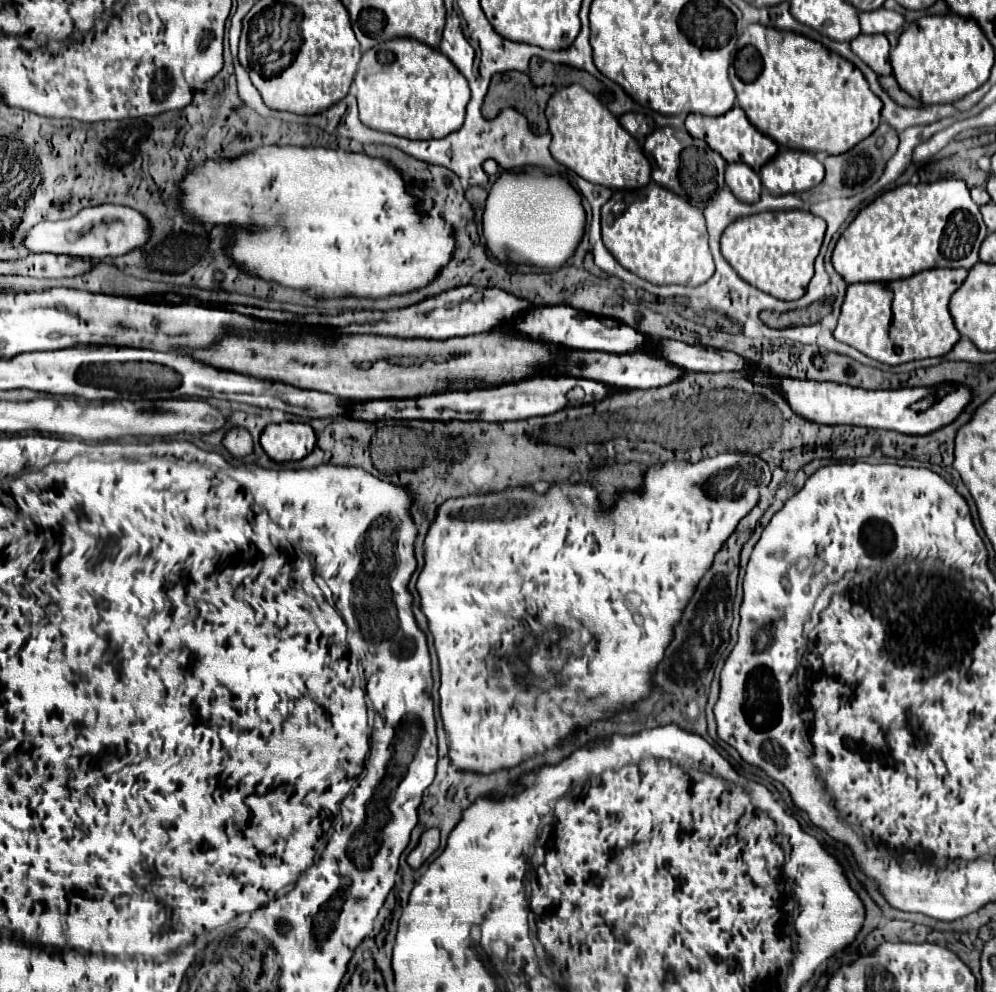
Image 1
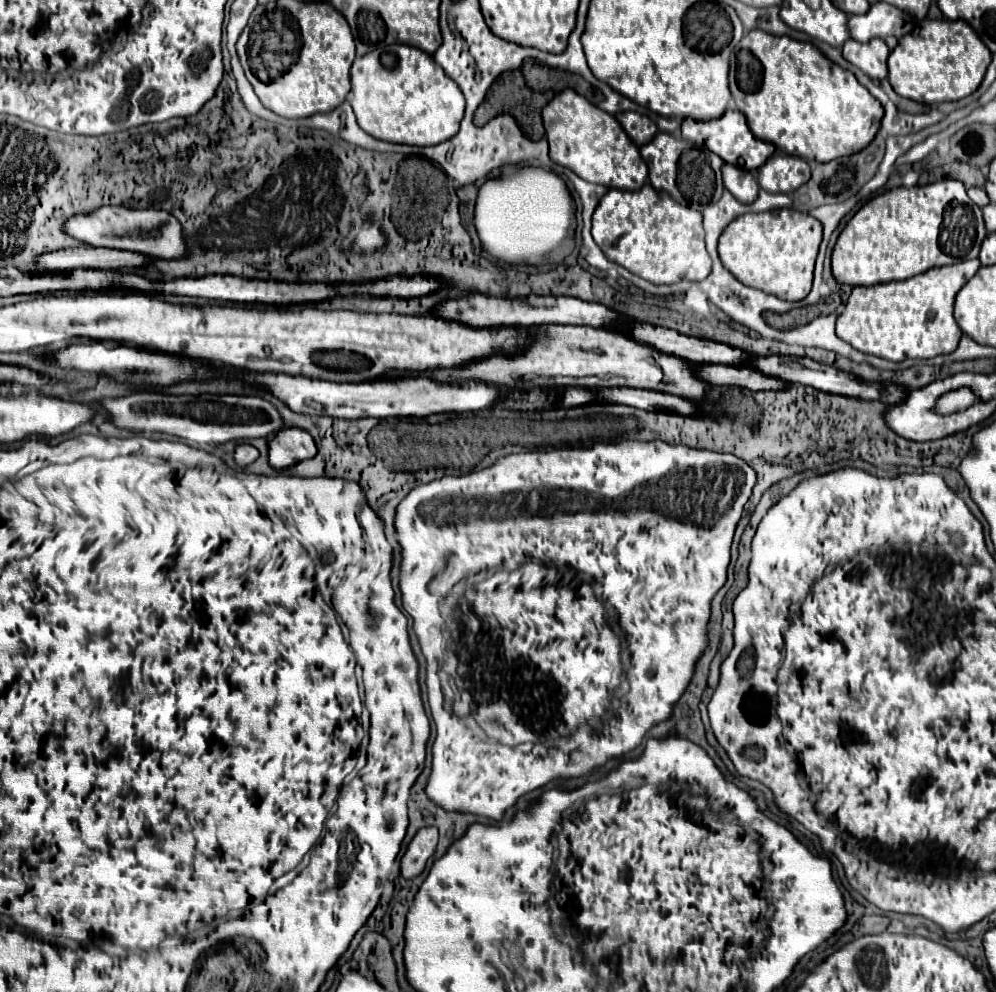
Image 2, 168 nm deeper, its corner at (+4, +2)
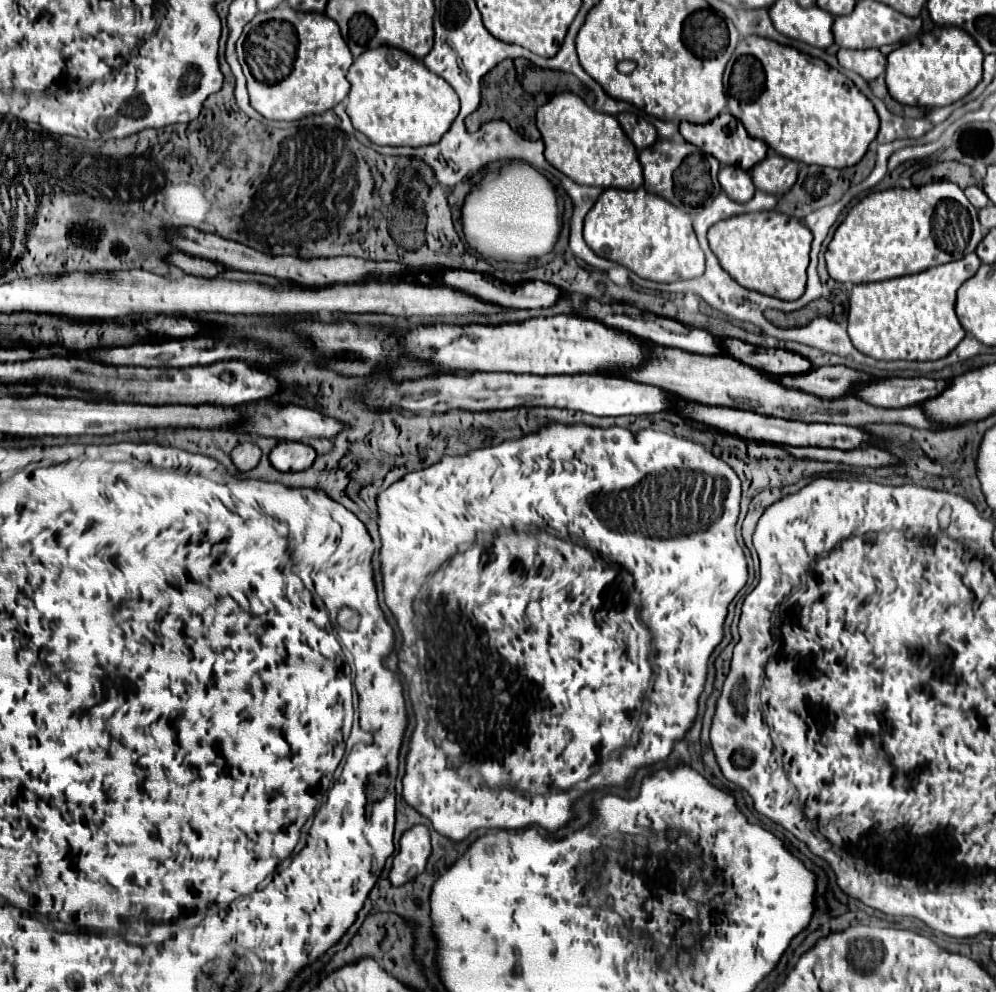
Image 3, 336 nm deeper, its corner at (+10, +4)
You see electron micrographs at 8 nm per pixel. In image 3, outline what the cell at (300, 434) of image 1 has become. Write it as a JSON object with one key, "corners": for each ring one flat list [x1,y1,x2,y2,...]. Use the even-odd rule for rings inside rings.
{"corners":[[279,441,269,453,269,461,279,471,303,471,313,465,317,453,307,443]]}

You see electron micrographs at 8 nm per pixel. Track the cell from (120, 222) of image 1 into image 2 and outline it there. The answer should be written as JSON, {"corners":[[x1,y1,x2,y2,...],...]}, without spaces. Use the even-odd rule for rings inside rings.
{"corners":[[99,207,91,215,75,215,65,223,65,231,79,239,85,241,93,247,111,247,111,249,129,249,129,251,139,251,147,253,153,257,161,259,181,259,185,251,183,241,183,227,181,223,167,211,157,211,157,209,143,209,143,211,133,211,125,207]]}

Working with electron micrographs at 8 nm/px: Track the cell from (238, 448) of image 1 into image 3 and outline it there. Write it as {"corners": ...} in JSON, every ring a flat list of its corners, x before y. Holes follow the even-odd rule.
{"corners":[[241,443,231,451,231,459,239,471,249,471,259,463,261,449,253,443]]}

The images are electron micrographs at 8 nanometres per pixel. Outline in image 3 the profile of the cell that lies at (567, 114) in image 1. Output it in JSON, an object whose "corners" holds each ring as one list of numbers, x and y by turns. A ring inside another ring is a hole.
{"corners":[[559,93,537,109,537,129,545,143,547,161,581,185,637,189,643,185,643,171,637,149,619,129,619,121,607,113,587,107,573,93]]}

